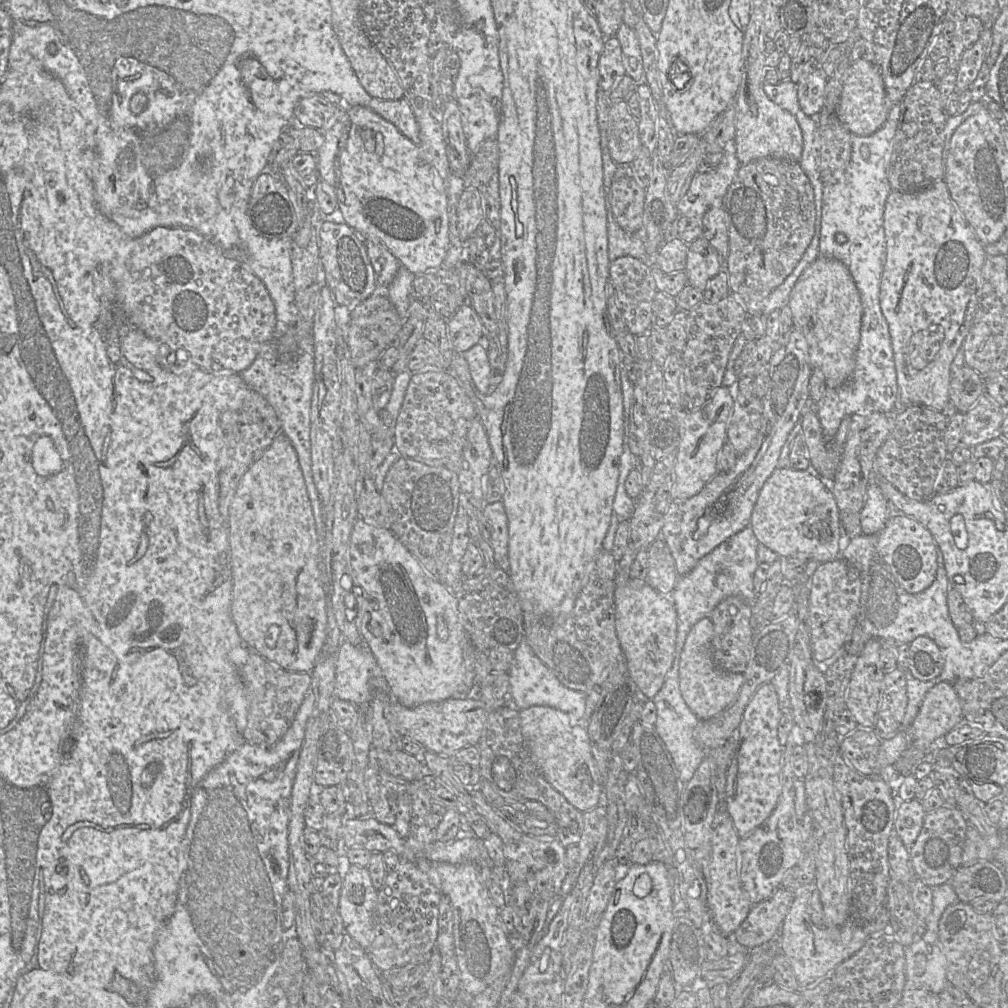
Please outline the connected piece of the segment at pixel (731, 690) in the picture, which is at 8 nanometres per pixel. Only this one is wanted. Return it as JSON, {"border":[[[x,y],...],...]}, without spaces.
{"border":[[[709,617],[700,619],[690,630],[679,660],[679,686],[682,697],[690,710],[700,720],[710,720],[720,715],[737,698],[744,676],[719,669],[713,659],[711,643],[713,624]]]}

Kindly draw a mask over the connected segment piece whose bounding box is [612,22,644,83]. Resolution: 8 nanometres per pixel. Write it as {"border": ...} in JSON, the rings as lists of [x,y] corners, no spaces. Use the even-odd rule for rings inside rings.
{"border":[[[623,22],[612,37],[616,37],[621,45],[625,75],[635,82],[644,82],[642,55],[635,31]]]}

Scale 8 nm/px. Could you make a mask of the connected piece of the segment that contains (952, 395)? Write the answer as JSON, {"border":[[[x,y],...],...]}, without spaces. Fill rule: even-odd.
{"border":[[[964,365],[954,373],[950,380],[949,402],[952,402],[958,412],[966,413],[986,394],[985,378],[982,377],[974,368]]]}

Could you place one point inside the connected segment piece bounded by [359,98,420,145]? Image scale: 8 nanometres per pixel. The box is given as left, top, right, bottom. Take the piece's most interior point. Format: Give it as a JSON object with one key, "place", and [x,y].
{"place":[399,112]}

